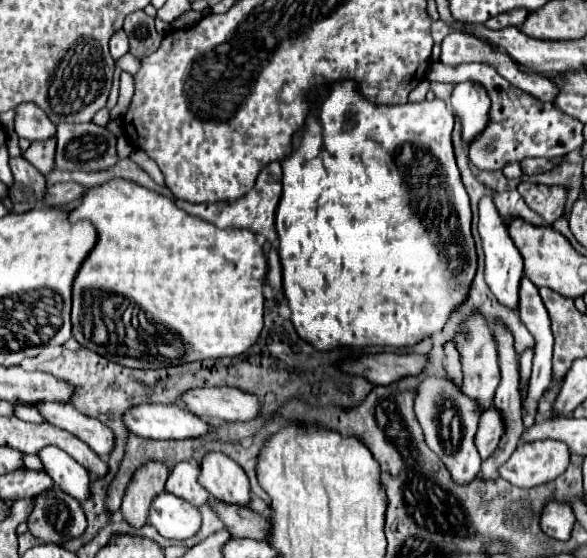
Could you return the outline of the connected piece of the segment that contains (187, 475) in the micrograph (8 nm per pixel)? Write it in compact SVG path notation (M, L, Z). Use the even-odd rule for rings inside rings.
M188 461L184 463L178 463L170 475L168 475L168 481L166 481L166 491L186 499L188 503L192 503L194 507L200 507L200 505L206 505L208 501L208 491L200 485L198 481L198 473L200 469Z

